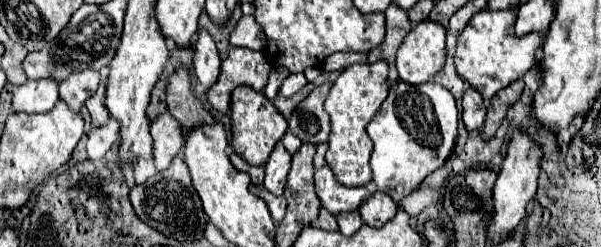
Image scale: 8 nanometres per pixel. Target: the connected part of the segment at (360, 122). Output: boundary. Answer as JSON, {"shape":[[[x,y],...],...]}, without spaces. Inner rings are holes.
{"shape":[[[365,63],[349,65],[333,83],[329,97],[325,101],[325,111],[331,115],[331,135],[327,149],[327,165],[333,169],[339,183],[347,187],[363,187],[371,183],[369,155],[373,151],[373,141],[367,135],[367,123],[373,119],[381,103],[389,93],[387,83],[387,63]]]}

